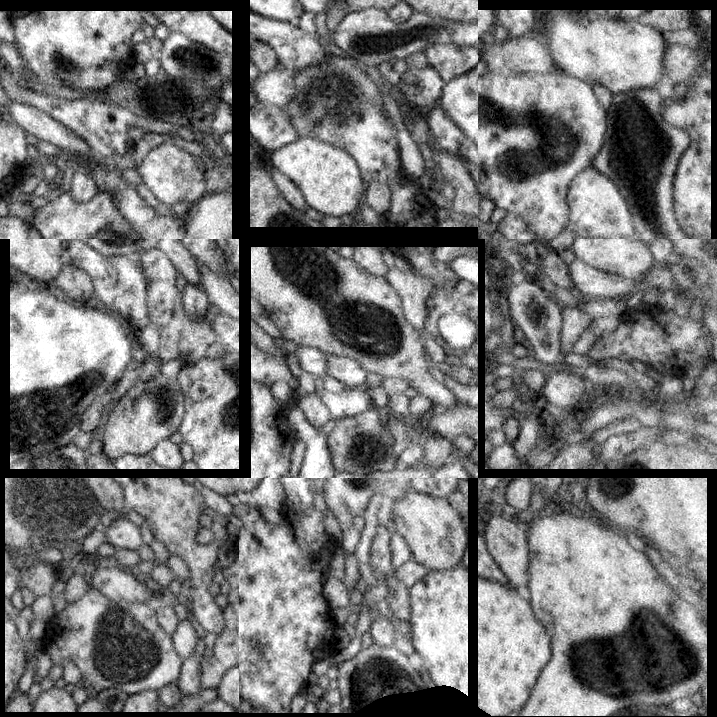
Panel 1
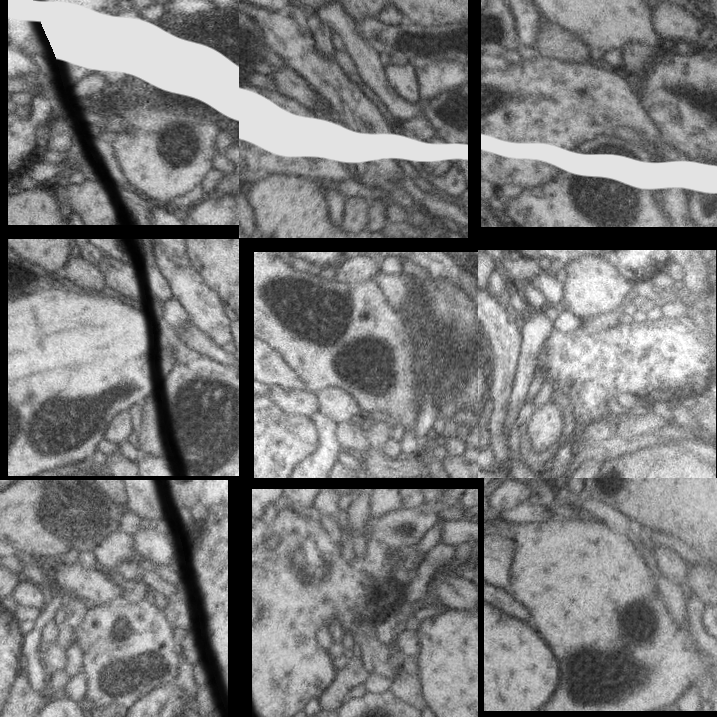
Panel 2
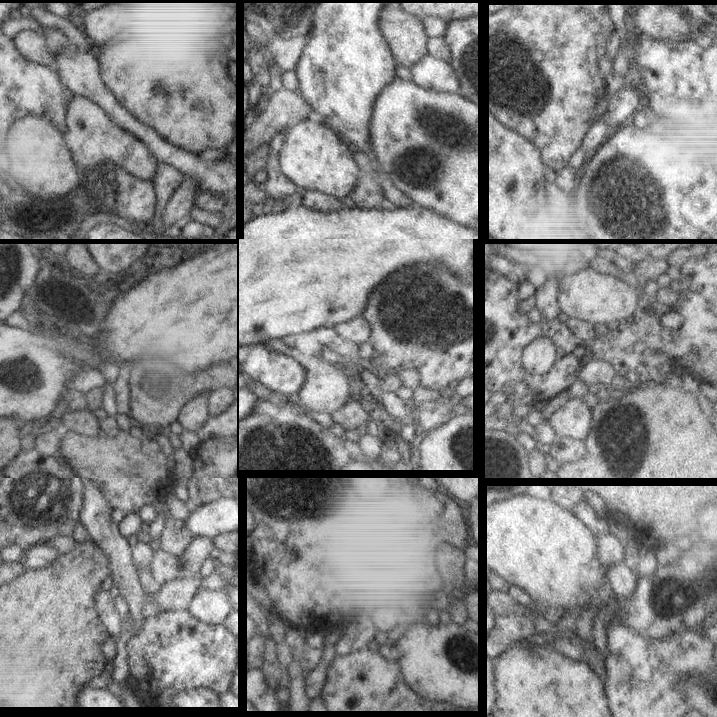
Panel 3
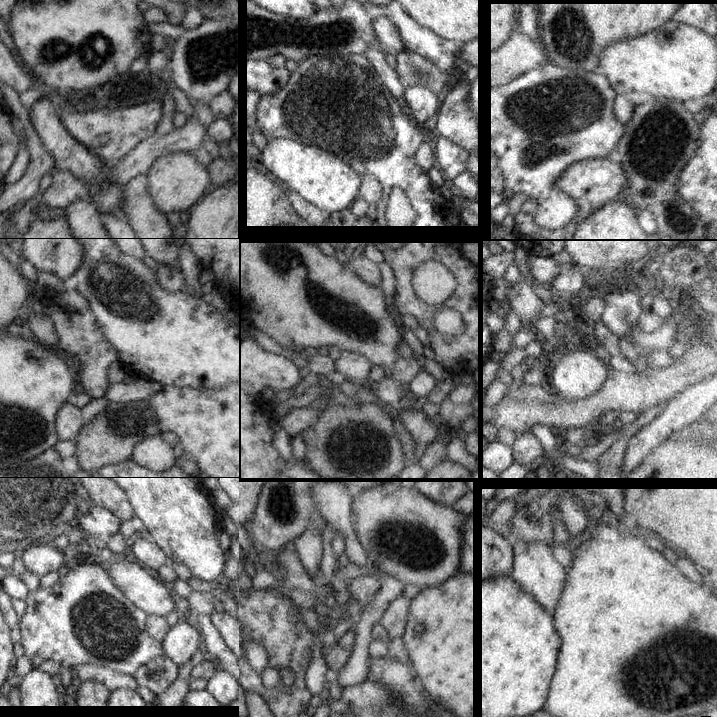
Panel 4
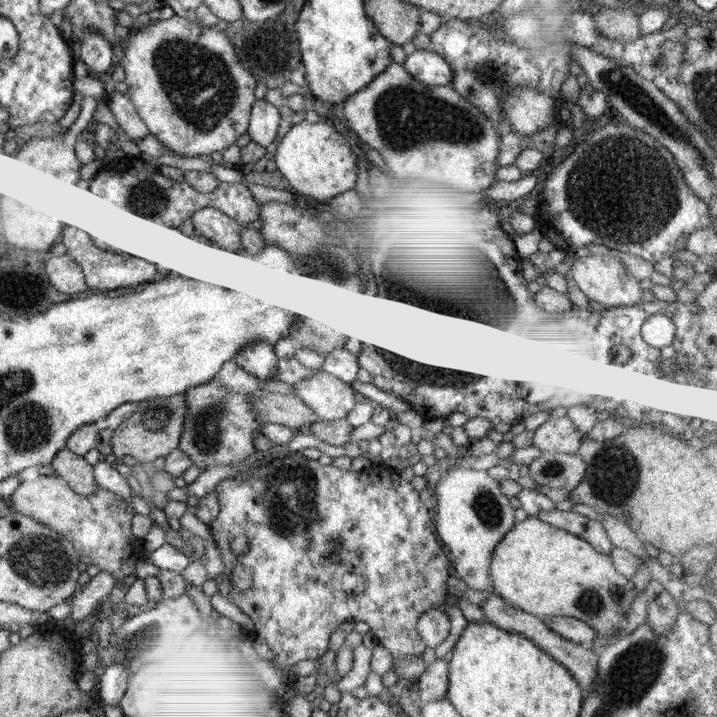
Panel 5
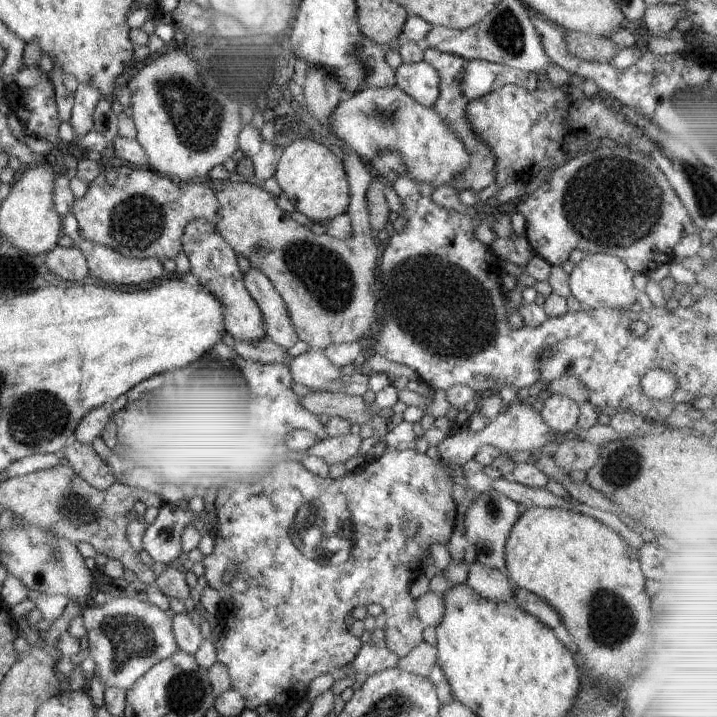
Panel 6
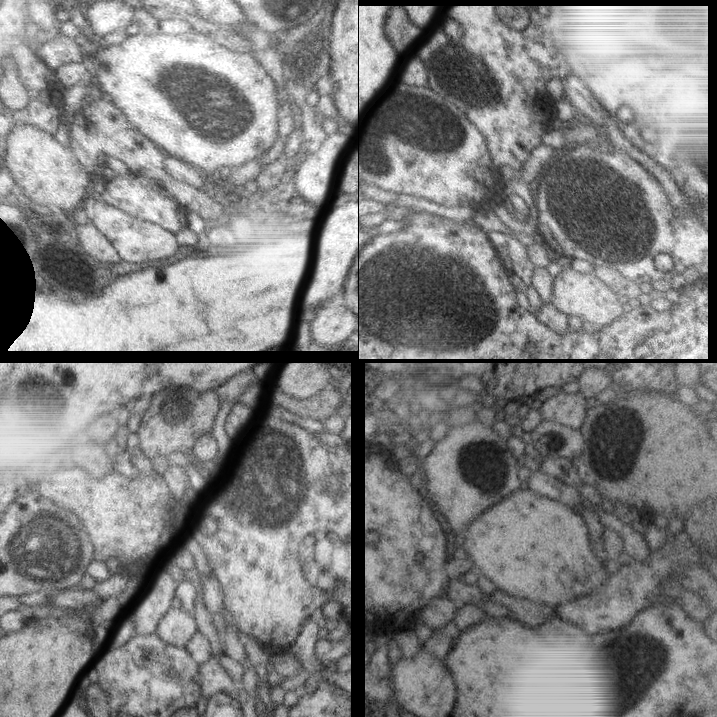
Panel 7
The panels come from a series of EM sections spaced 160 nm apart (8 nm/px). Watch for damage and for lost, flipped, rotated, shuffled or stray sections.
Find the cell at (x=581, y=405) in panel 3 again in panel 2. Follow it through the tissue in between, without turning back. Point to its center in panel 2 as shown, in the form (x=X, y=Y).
(x=545, y=426)

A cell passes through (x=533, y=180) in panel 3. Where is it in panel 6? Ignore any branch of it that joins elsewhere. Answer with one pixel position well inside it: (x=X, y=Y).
(x=375, y=121)

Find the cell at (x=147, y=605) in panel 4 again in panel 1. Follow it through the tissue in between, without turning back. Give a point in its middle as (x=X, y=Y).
(x=119, y=586)

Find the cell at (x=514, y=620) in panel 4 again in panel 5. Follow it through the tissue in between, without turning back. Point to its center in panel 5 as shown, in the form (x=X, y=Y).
(x=520, y=709)

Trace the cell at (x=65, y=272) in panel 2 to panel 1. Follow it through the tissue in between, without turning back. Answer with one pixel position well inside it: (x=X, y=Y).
(x=73, y=281)

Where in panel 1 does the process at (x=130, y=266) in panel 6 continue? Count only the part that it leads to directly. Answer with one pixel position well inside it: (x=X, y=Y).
(x=118, y=282)

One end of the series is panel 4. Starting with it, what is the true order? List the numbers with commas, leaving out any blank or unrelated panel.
4, 1, 2, 6, 5, 7, 3

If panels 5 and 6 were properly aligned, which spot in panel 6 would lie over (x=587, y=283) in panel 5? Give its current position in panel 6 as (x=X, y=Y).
(x=583, y=294)

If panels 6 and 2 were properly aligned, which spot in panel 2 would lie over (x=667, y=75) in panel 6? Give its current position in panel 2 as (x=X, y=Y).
(x=669, y=61)

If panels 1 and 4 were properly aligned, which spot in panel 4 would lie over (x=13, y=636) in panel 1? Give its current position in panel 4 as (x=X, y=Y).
(x=4, y=621)

